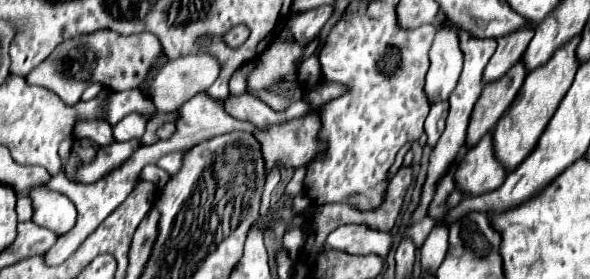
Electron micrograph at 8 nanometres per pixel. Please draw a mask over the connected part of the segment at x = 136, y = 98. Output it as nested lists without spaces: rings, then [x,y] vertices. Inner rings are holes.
[[[124,90],[108,94],[106,106],[104,106],[104,118],[110,126],[116,126],[124,116],[128,114],[142,114],[142,116],[154,116],[154,106],[144,98],[140,90]]]

